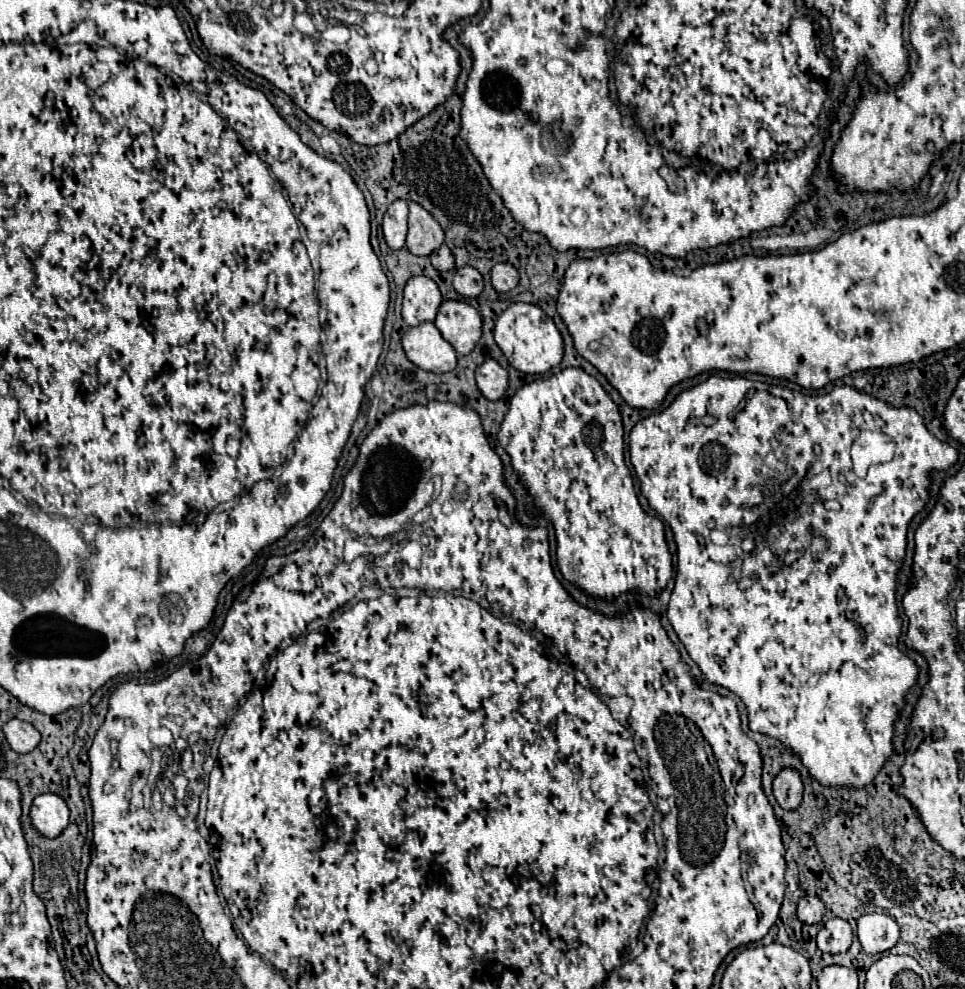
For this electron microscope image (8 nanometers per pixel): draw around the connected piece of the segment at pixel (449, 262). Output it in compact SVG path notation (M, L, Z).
M442 244L442 248L438 248L438 252L432 252L430 260L436 270L452 270L454 268L454 256L446 244Z

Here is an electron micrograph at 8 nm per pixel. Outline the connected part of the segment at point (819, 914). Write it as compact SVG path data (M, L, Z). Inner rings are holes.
M802 898L798 902L798 918L804 922L804 924L818 924L822 922L824 918L824 904L818 900L818 898Z

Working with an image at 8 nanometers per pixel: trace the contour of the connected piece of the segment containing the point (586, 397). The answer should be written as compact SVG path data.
M564 368L560 370L558 374L552 374L548 378L538 378L530 384L524 384L516 394L514 398L510 400L510 410L506 414L506 420L502 422L502 428L498 432L498 442L502 444L502 448L510 454L512 458L512 466L514 470L522 476L524 484L528 486L528 490L532 492L532 496L536 498L536 506L544 512L546 518L550 518L550 522L554 524L554 532L556 532L556 540L558 540L558 552L556 552L556 558L558 558L558 568L562 572L562 576L570 582L574 582L576 586L580 586L586 594L592 594L592 596L602 596L602 598L616 598L624 592L630 592L630 590L636 590L636 592L642 592L642 594L656 594L660 592L666 582L670 580L672 576L672 554L668 550L668 544L666 544L666 536L664 536L664 524L662 520L646 514L636 498L636 492L634 492L634 484L632 484L632 476L624 464L624 428L622 428L622 414L618 410L618 406L614 404L614 400L606 394L606 390L602 388L602 384L586 374L582 368Z

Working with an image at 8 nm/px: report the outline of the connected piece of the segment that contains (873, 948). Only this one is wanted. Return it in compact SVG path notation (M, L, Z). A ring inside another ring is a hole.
M884 912L864 914L858 918L858 940L868 954L886 952L896 946L900 938L900 926Z

